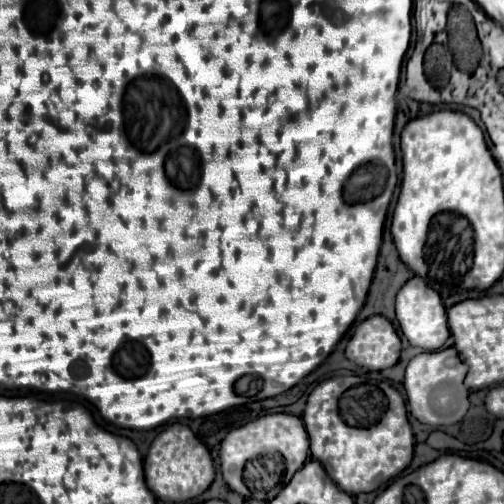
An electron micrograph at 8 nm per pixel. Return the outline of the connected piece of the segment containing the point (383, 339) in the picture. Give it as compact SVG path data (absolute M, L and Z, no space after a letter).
M385 317L365 319L347 343L347 359L369 371L383 371L399 361L401 339L393 323Z

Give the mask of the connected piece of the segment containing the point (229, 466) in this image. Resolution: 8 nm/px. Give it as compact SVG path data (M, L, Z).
M275 413L259 417L239 429L233 429L223 439L219 457L221 457L223 479L233 491L243 495L245 499L273 501L287 485L287 481L295 475L295 471L299 471L309 459L309 439L303 421L299 417L287 413Z

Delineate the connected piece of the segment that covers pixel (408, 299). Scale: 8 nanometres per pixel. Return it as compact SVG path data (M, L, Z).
M413 277L403 285L403 289L397 295L395 311L397 311L397 321L401 325L401 331L403 331L403 335L407 337L407 341L413 347L421 347L423 351L439 351L445 345L445 341L449 339L449 335L451 335L449 327L447 327L445 305L443 305L439 293L435 293L419 277Z

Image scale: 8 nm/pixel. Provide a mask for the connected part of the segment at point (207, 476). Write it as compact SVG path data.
M175 423L159 433L157 439L151 443L145 457L145 479L147 487L161 501L187 503L191 499L197 499L211 487L215 479L215 465L209 449L193 435L193 431L183 423Z

